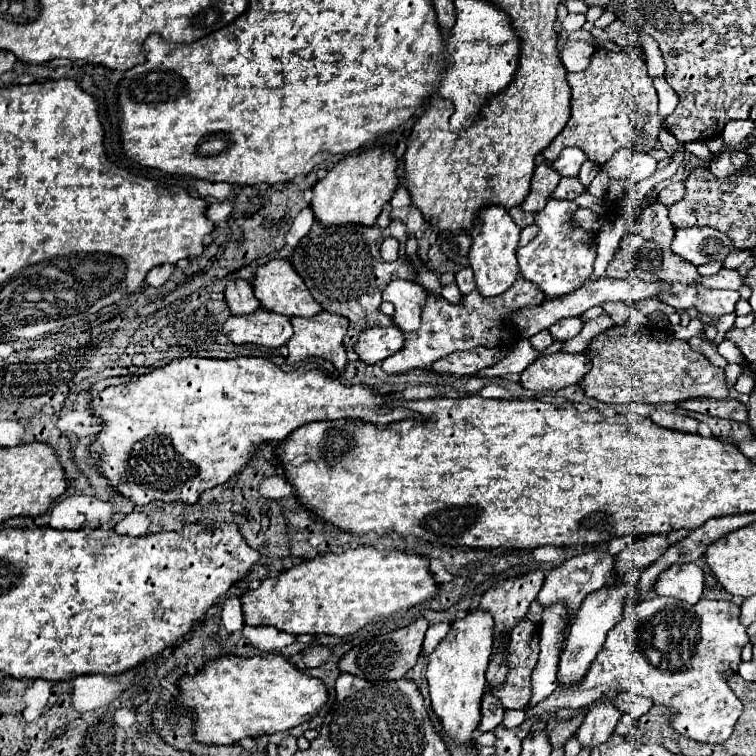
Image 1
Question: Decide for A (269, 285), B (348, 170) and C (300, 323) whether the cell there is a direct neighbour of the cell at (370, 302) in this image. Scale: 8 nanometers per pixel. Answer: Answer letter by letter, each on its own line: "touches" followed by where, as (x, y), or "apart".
A: touches (305, 285)
B: touches (344, 224)
C: touches (347, 327)

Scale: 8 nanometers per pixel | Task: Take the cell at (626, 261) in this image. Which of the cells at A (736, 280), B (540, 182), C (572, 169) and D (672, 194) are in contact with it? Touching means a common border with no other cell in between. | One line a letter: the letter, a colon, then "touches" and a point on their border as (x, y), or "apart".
A: touches (713, 288)
B: apart
C: apart
D: touches (663, 204)

